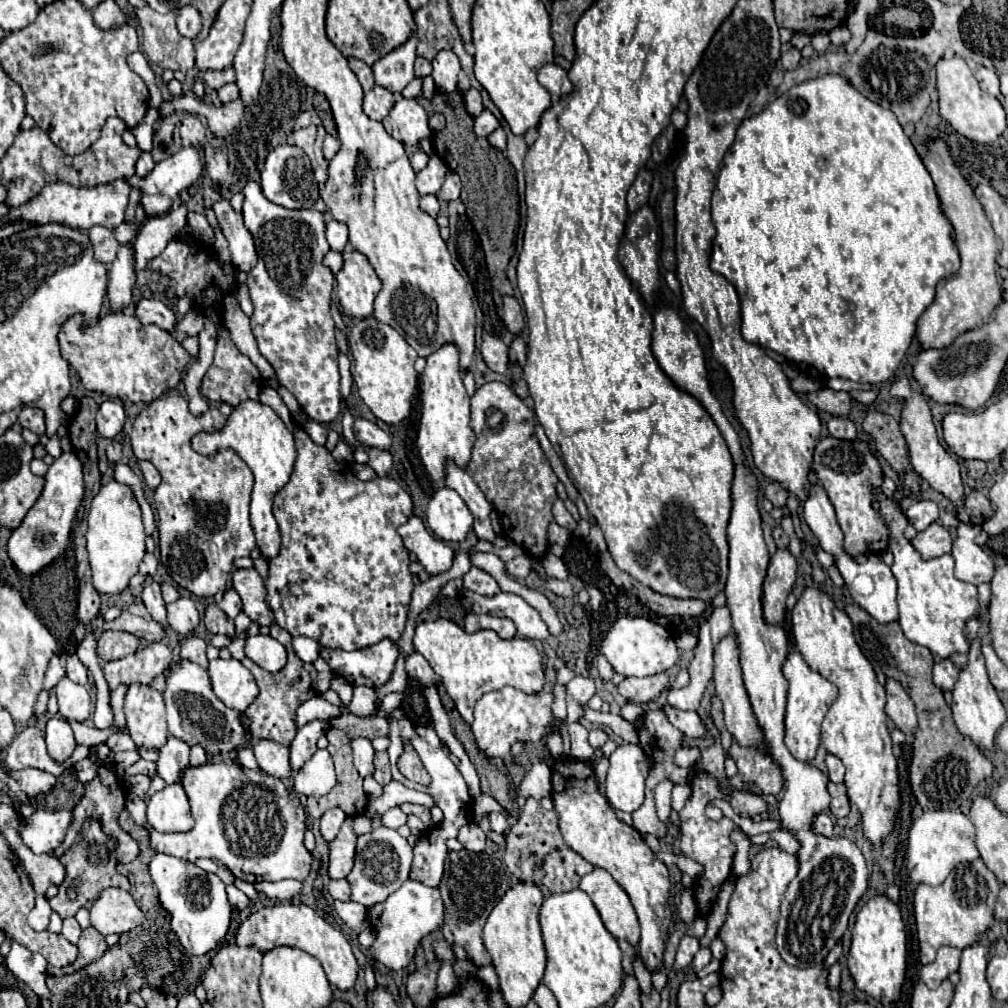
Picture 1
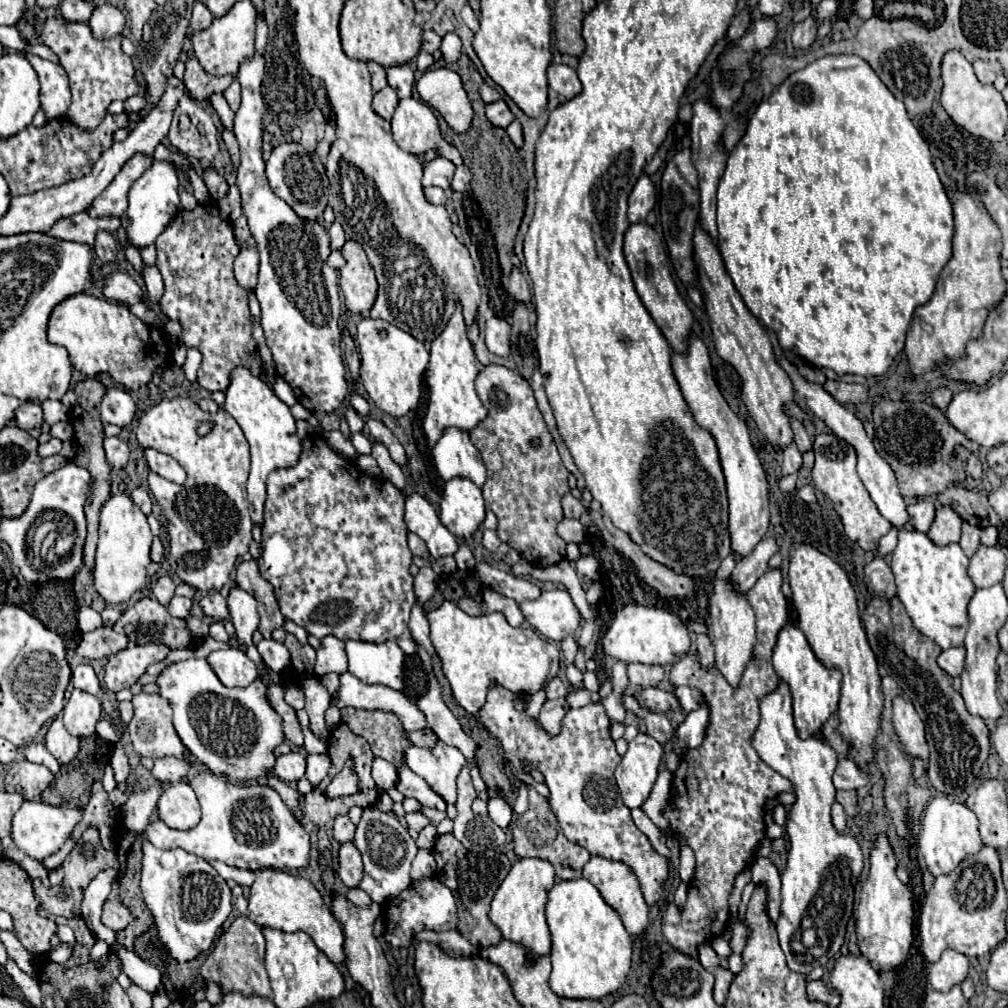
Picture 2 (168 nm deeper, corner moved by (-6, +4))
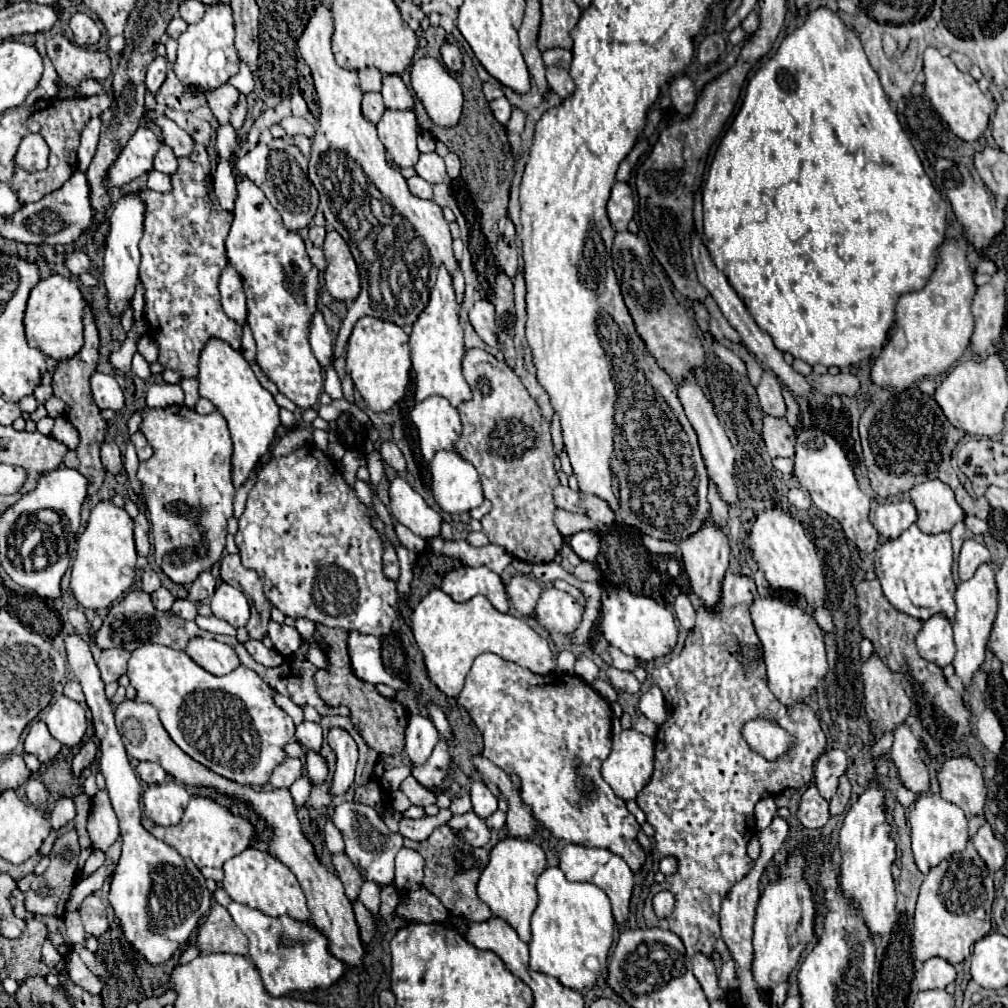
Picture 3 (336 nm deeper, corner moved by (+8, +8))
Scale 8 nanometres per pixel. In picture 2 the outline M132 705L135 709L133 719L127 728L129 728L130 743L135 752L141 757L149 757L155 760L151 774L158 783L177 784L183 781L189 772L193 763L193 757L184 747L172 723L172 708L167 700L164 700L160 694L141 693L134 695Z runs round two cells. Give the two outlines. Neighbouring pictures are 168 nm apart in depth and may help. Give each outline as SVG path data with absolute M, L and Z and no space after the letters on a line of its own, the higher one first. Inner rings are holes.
M141 693L134 695L132 705L135 709L133 719L127 728L129 728L130 743L135 752L141 757L149 757L153 760L164 757L178 757L179 760L188 759L193 761L192 755L184 747L172 723L172 708L167 700L164 700L160 694Z
M164 757L155 759L151 774L158 783L177 784L183 781L189 772L193 761L179 760L178 757Z

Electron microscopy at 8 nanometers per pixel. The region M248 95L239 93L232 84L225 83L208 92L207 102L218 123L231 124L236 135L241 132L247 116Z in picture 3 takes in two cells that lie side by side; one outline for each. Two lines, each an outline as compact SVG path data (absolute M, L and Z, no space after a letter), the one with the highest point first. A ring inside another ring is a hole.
M225 83L208 92L207 102L218 123L229 123L230 108L237 103L239 94L237 88L230 83Z
M240 93L238 95L237 103L235 103L235 105L230 108L229 124L231 124L232 128L235 129L236 135L241 132L243 124L245 124L245 116L247 116L248 111L247 101L248 95Z

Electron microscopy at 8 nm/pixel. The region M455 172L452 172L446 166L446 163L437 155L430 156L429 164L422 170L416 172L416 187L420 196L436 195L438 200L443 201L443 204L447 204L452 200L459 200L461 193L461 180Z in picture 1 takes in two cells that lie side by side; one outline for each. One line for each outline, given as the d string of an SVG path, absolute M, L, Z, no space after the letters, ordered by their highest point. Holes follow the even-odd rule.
M437 155L430 156L429 164L416 172L416 187L420 196L437 195L443 185L447 172L446 163Z
M448 171L445 177L445 181L443 181L443 185L437 192L436 197L438 200L443 201L443 204L447 204L452 200L459 200L461 193L461 180L458 174L452 171Z

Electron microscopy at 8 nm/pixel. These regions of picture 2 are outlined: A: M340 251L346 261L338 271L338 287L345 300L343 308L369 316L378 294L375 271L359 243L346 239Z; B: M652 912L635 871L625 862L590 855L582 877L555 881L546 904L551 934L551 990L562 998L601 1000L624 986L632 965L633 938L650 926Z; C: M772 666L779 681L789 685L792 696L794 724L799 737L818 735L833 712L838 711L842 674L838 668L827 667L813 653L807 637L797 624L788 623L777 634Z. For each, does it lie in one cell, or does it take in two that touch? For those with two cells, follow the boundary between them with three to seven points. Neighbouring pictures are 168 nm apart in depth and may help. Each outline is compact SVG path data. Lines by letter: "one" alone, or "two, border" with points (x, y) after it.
A: one
B: two, border (581, 877), (584, 877), (618, 913), (624, 928), (632, 938)
C: one

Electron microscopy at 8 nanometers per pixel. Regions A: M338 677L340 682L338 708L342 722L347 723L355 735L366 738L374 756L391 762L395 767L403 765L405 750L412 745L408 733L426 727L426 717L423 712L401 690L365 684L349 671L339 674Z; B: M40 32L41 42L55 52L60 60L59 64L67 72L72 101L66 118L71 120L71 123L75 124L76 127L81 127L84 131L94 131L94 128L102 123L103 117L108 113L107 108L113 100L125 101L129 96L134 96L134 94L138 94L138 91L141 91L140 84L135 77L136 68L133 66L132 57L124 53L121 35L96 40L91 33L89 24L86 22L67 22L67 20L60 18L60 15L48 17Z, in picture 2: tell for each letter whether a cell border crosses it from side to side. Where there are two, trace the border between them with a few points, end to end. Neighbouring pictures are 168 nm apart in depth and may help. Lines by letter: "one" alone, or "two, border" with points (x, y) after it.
A: two, border (340, 709), (343, 706), (351, 706), (369, 710), (390, 711), (408, 732)
B: one

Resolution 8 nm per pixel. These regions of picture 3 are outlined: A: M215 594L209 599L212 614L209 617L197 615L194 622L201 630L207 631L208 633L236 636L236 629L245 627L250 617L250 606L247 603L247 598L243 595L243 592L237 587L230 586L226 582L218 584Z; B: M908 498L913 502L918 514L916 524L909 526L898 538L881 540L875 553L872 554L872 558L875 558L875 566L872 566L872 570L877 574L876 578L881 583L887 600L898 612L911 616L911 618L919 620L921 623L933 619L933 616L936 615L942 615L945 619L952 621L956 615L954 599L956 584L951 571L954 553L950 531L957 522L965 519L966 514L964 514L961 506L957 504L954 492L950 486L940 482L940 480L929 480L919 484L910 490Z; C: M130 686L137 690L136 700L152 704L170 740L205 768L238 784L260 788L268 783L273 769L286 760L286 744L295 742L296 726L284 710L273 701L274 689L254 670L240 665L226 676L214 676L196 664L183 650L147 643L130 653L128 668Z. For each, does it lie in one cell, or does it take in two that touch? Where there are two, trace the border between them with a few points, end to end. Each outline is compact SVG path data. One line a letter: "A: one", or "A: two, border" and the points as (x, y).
A: two, border (213, 615), (224, 619), (235, 629)
B: two, border (916, 524), (924, 533), (935, 534), (942, 531), (949, 533)
C: one

